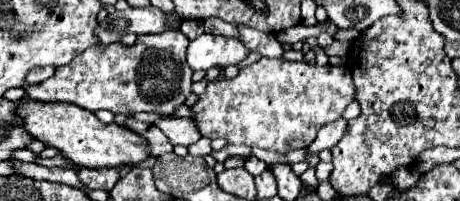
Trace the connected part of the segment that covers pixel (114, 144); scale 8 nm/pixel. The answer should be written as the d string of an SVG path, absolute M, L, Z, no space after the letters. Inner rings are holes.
M24 96L16 108L16 116L24 120L22 126L32 138L58 148L66 160L80 168L116 168L120 164L134 164L148 158L148 144L140 134L118 124L104 124L94 112L74 104L36 102Z

